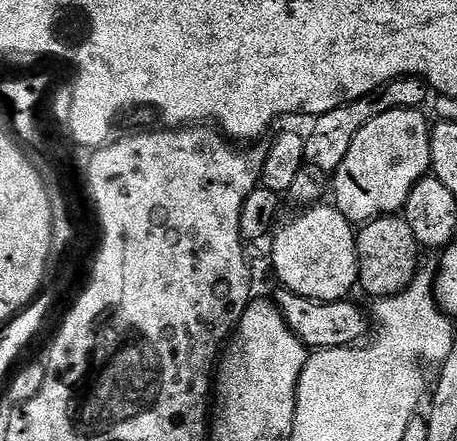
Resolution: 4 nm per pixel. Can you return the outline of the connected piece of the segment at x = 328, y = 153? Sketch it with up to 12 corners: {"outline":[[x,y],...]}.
{"outline":[[398,78],[314,119],[306,165],[328,176],[369,120],[418,110],[429,87]]}

